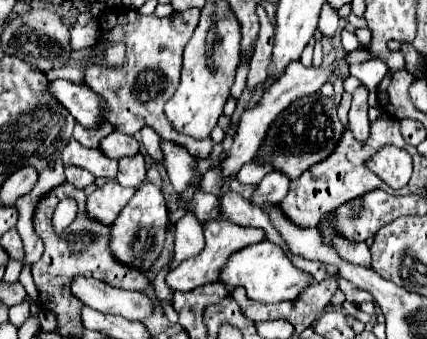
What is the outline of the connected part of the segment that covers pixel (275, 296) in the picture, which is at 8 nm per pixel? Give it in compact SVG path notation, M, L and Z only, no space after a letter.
M260 241L254 243L252 247L244 247L242 251L236 251L236 255L228 259L224 271L220 273L220 281L224 281L228 291L242 285L248 297L258 303L282 303L296 299L296 295L300 295L304 287L312 285L312 275L300 271L298 267L292 267L292 261L288 259L288 255L284 255L282 247L276 247L276 243Z

